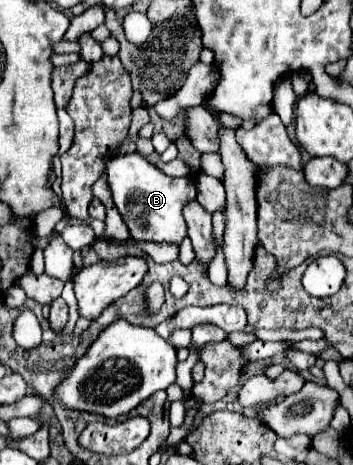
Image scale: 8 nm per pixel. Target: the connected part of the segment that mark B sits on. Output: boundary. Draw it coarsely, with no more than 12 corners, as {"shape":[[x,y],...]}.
{"shape":[[137,152],[103,178],[135,240],[181,244],[197,196]]}

